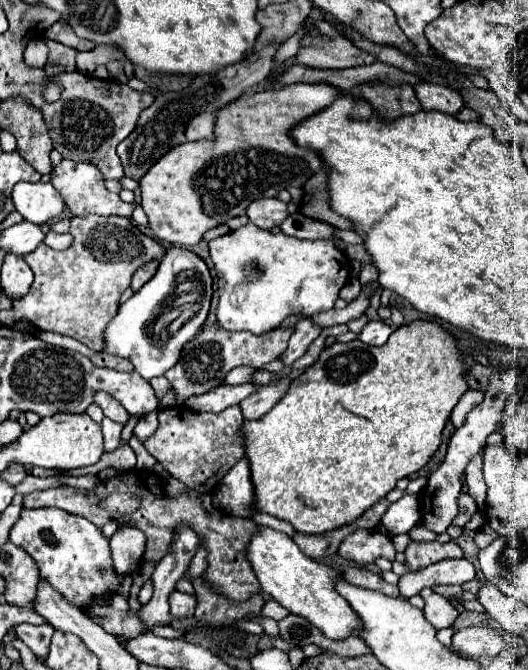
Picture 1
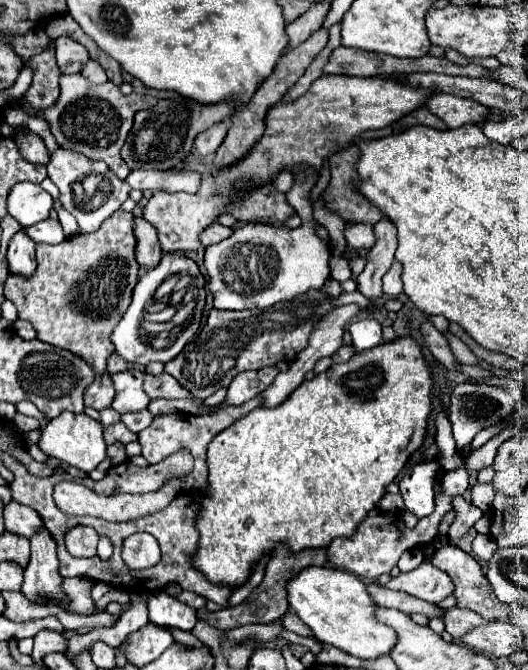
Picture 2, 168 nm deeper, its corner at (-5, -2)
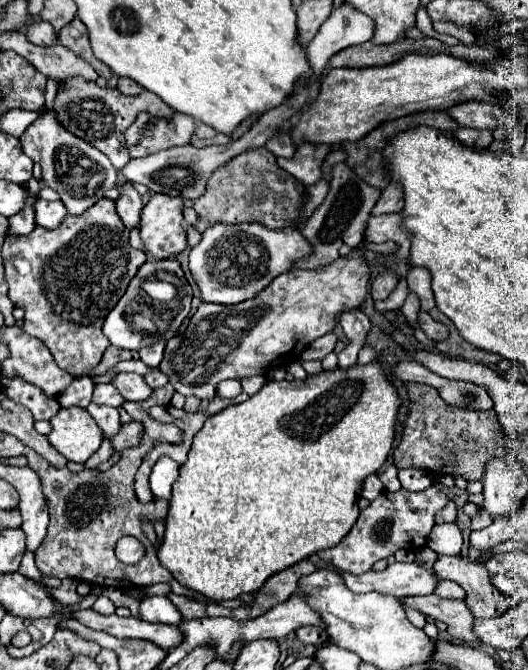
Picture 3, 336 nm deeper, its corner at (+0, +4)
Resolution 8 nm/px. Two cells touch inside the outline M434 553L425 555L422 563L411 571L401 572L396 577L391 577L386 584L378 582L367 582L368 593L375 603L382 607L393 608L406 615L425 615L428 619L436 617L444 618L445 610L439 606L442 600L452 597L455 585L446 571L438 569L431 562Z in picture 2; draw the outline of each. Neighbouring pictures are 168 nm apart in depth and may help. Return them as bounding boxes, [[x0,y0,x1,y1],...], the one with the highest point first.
[[383,554,455,604],[367,582,445,619]]

